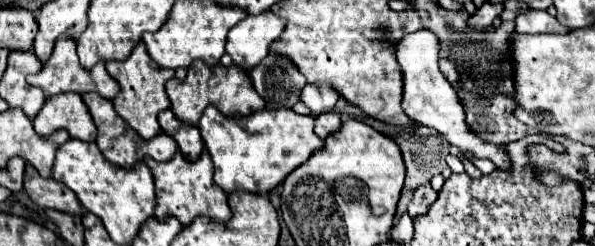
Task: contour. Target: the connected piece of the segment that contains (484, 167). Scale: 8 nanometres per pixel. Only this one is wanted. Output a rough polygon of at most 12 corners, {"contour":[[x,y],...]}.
{"contour":[[469,151],[461,153],[482,172],[490,174],[496,169],[488,159],[475,158]]}

